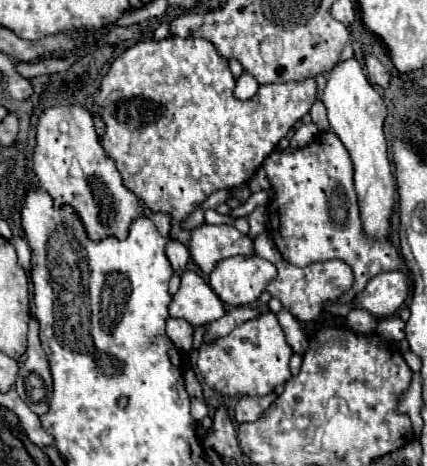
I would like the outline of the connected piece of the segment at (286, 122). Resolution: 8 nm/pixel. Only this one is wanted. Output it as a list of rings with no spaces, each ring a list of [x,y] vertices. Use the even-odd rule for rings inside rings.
[[[167,36],[159,42],[153,38],[139,40],[111,64],[111,70],[101,80],[97,112],[107,126],[107,134],[101,138],[105,154],[115,160],[127,190],[141,198],[151,212],[171,216],[169,236],[185,246],[189,246],[189,232],[193,230],[187,230],[181,224],[213,192],[233,192],[239,186],[249,184],[263,160],[277,148],[279,140],[285,138],[295,122],[311,110],[319,92],[317,82],[311,76],[289,84],[261,84],[257,94],[249,100],[237,100],[233,90],[235,76],[229,70],[229,62],[221,60],[221,54],[213,48],[211,40],[193,36]]]

